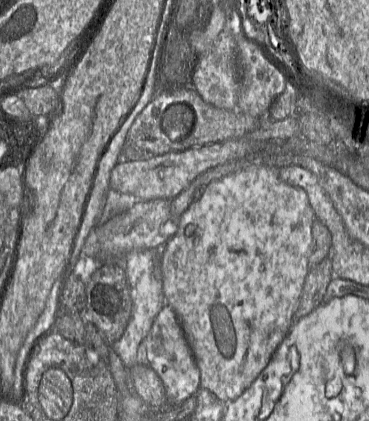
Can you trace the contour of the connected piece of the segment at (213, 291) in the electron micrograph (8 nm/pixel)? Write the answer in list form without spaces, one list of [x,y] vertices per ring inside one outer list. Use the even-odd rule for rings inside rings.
[[[269,165],[248,167],[207,184],[200,198],[181,215],[177,232],[161,249],[165,303],[175,311],[180,321],[200,371],[200,387],[211,392],[225,404],[237,399],[254,382],[268,365],[294,323],[294,312],[309,272],[308,258],[312,249],[312,224],[315,218],[305,190],[283,181],[277,167]]]

